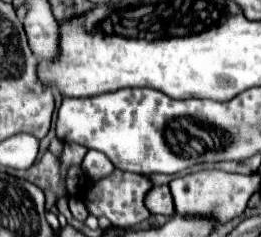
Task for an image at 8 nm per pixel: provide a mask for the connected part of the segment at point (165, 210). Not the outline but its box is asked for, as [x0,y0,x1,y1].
[145,185,175,215]

